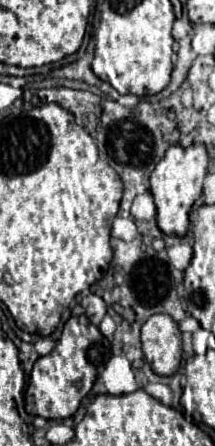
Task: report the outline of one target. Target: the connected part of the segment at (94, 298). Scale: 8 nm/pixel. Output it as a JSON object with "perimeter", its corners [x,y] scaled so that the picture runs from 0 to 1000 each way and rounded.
{"perimeter":[[[395,661],[386,670],[377,670],[377,688],[386,688],[386,697],[395,697],[395,706],[414,711],[414,720],[433,724],[433,729],[460,729],[470,724],[470,715],[488,711],[488,675],[460,666],[460,661]]]}

